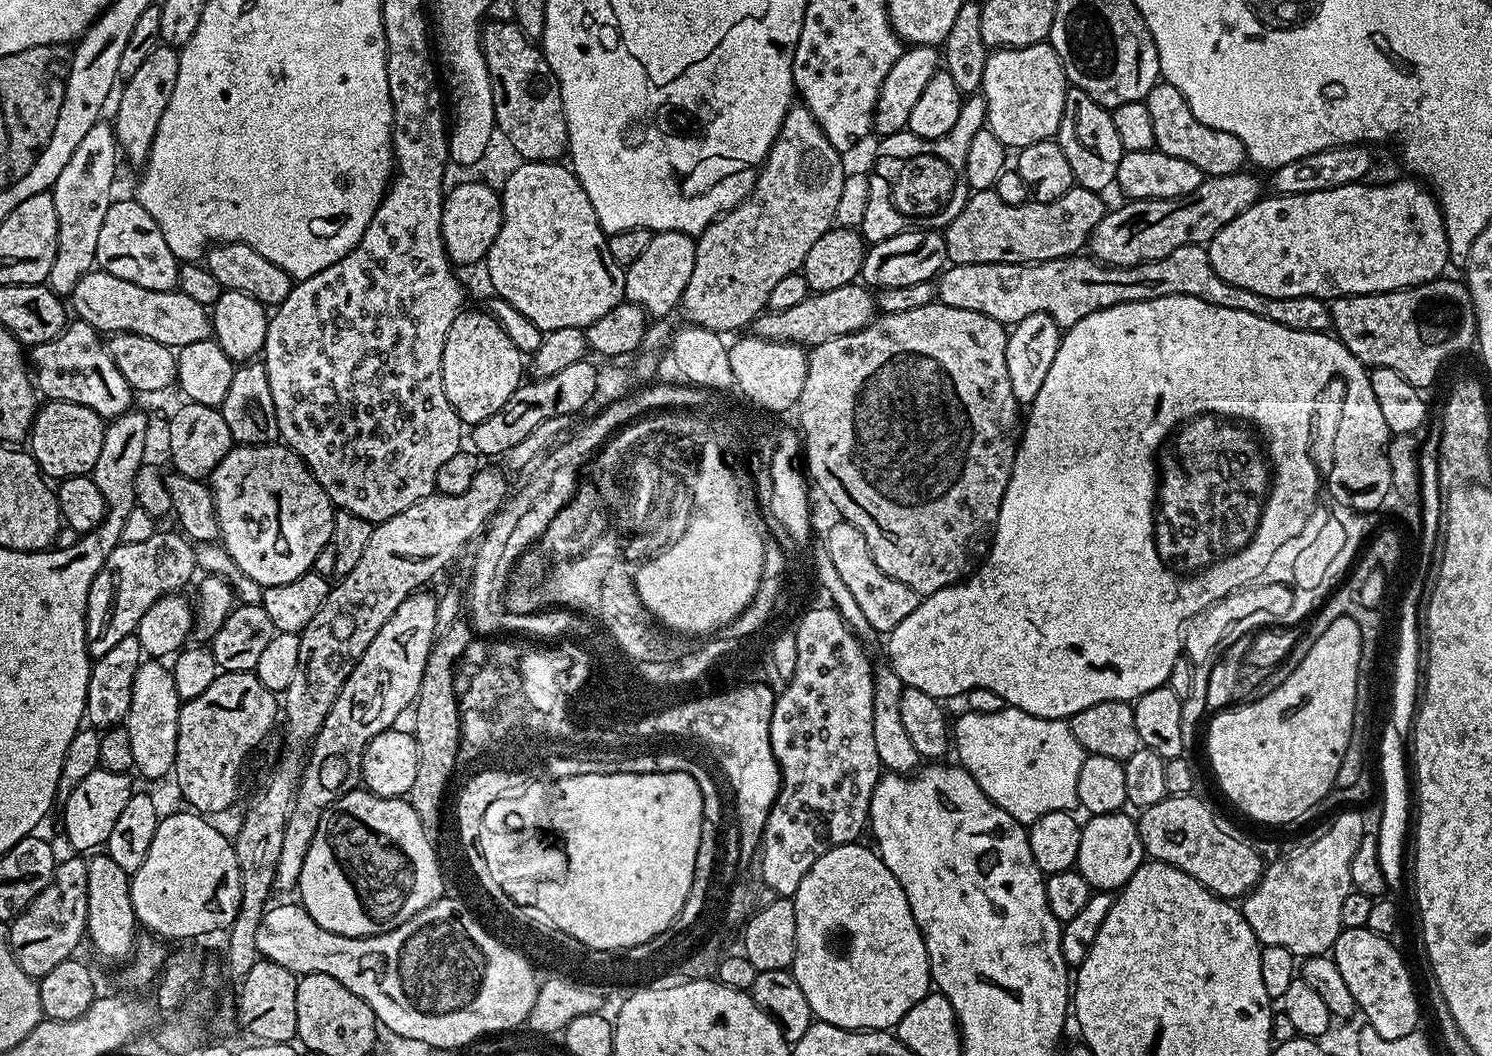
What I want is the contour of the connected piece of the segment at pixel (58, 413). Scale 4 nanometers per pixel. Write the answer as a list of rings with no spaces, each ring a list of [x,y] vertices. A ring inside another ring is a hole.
[[[48,400],[39,405],[26,444],[45,477],[59,482],[68,476],[87,476],[94,470],[98,454],[102,454],[105,427],[104,417],[86,406],[65,400]]]

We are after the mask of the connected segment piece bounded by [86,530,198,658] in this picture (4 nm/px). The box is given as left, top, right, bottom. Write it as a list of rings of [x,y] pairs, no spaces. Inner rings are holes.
[[[157,530],[144,542],[120,543],[106,558],[102,570],[90,586],[86,602],[86,646],[89,657],[106,654],[122,638],[133,635],[142,622],[142,614],[158,602],[158,598],[176,594],[195,573],[196,548],[193,541],[179,531]]]

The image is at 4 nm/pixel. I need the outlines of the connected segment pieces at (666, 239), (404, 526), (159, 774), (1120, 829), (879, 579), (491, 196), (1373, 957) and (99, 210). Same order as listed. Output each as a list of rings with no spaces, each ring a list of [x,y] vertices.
[[[657,232],[652,237],[650,246],[634,262],[624,269],[624,298],[627,303],[637,304],[649,317],[668,316],[681,307],[686,290],[686,282],[690,282],[690,274],[694,271],[696,242],[684,232]]]
[[[484,466],[474,482],[470,482],[470,490],[466,490],[466,494],[436,492],[414,502],[414,506],[402,510],[402,514],[394,514],[394,518],[386,518],[373,527],[370,542],[358,566],[354,566],[350,574],[339,577],[336,583],[340,584],[331,585],[326,602],[322,602],[322,610],[318,610],[318,614],[314,614],[303,632],[299,633],[298,667],[290,686],[282,694],[282,724],[284,720],[288,727],[290,751],[303,753],[306,746],[315,740],[316,731],[322,726],[326,714],[330,714],[330,706],[334,706],[334,698],[338,698],[346,678],[350,678],[356,661],[362,658],[366,646],[374,642],[374,634],[386,626],[390,614],[402,606],[407,596],[423,589],[427,580],[434,579],[459,554],[460,548],[466,547],[468,543],[471,545],[488,527],[492,516],[503,507],[509,496],[507,478],[498,469]]]
[[[145,659],[138,674],[134,674],[134,694],[130,694],[130,714],[126,721],[135,771],[140,771],[148,780],[160,780],[176,766],[178,714],[182,701],[178,690],[174,690],[171,671],[160,664],[163,663],[159,659]]]
[[[1121,810],[1101,816],[1088,816],[1083,821],[1075,869],[1096,892],[1115,893],[1123,888],[1134,870],[1138,870],[1138,866],[1145,863],[1146,853],[1142,838],[1139,837],[1137,821],[1126,813],[1127,811]]]
[[[843,518],[837,521],[837,524],[829,526],[828,537],[822,540],[822,547],[830,554],[834,567],[842,577],[842,583],[858,601],[862,614],[866,614],[866,622],[870,622],[873,633],[890,633],[894,626],[898,626],[898,622],[904,621],[909,614],[914,614],[914,610],[918,610],[922,597],[910,590],[910,586],[902,586],[902,582],[878,570],[878,562],[874,562],[874,554],[870,554],[870,546],[866,546],[866,538],[862,530],[858,530],[858,526],[849,524]]]
[[[472,180],[469,184],[456,184],[447,189],[442,210],[442,238],[448,259],[453,265],[476,264],[487,257],[494,238],[502,226],[501,193],[488,184]]]
[[[1344,928],[1330,953],[1338,966],[1357,1009],[1366,1019],[1367,1027],[1378,1030],[1382,1038],[1406,1038],[1417,1031],[1420,1004],[1412,993],[1412,976],[1404,956],[1386,936],[1374,934],[1368,928]]]
[[[99,120],[86,132],[70,159],[50,189],[54,208],[58,213],[58,238],[56,239],[55,262],[51,266],[47,283],[59,296],[71,295],[78,278],[93,269],[96,260],[99,231],[102,230],[106,211],[114,199],[112,188],[116,174],[118,145],[113,125]]]

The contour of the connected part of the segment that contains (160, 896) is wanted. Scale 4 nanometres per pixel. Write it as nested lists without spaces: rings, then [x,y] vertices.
[[[195,810],[183,811],[161,819],[154,830],[150,850],[146,850],[146,859],[130,876],[130,898],[137,921],[165,941],[223,933],[231,927],[242,902],[242,882],[233,841],[229,837],[227,840],[208,821],[211,819]]]

